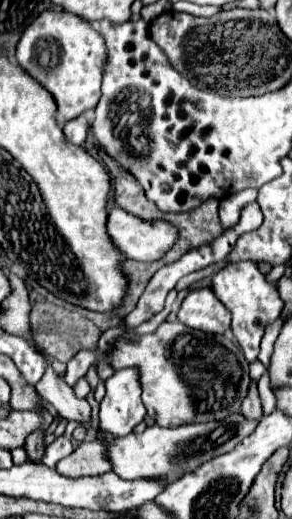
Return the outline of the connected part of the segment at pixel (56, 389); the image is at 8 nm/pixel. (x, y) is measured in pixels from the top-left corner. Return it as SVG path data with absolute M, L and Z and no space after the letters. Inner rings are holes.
M47 359L45 375L41 377L41 381L35 387L39 389L39 395L47 403L51 403L61 417L65 417L69 421L77 421L77 423L87 423L89 421L89 417L91 417L89 403L85 399L79 399L73 393L73 389L65 383L63 378L55 373L49 359ZM77 411L89 411L89 415L71 415L71 413L77 413Z

